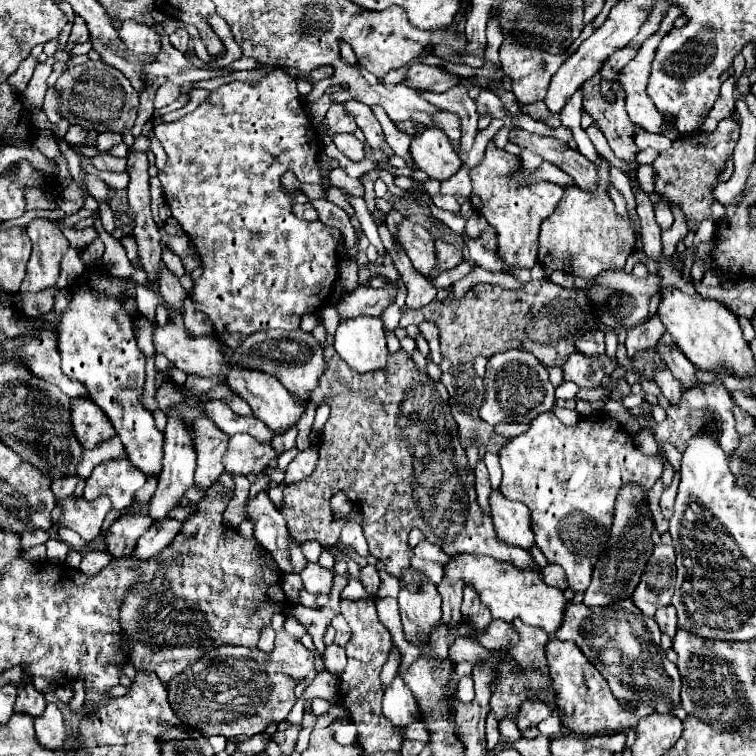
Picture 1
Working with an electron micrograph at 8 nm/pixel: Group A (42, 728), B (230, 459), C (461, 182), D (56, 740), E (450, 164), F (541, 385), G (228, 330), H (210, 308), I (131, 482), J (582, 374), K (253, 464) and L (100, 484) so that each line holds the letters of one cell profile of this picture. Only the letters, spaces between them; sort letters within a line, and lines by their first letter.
A D
B K
C
E
F
G H
I L
J

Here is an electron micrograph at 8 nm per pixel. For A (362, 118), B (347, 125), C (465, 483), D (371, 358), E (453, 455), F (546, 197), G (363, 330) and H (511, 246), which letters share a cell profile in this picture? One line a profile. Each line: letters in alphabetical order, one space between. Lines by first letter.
A
B
C E
D G
F H

